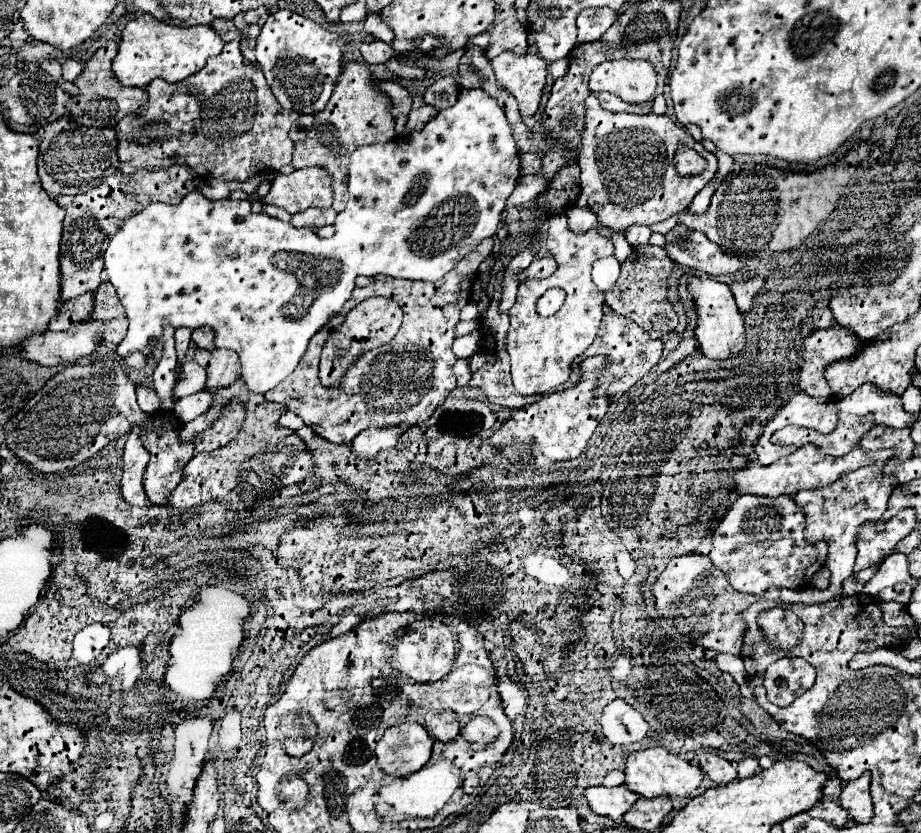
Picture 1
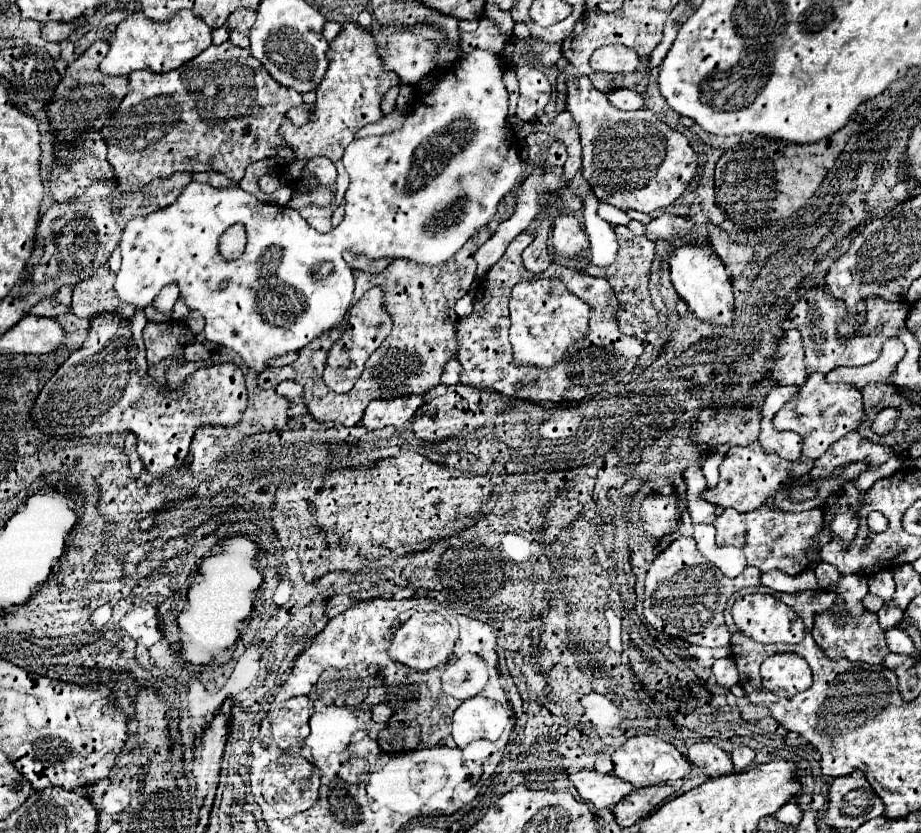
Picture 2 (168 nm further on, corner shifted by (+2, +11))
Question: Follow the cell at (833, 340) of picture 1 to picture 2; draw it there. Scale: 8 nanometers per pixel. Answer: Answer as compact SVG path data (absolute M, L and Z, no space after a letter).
M787 330L785 336L777 340L775 364L767 372L767 378L781 386L801 386L807 380L805 374L805 358L803 358L803 342L799 332Z

